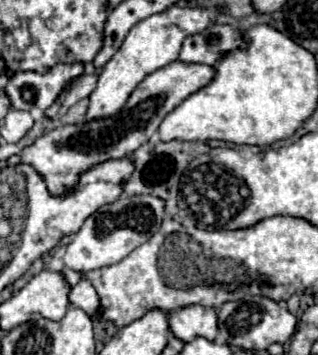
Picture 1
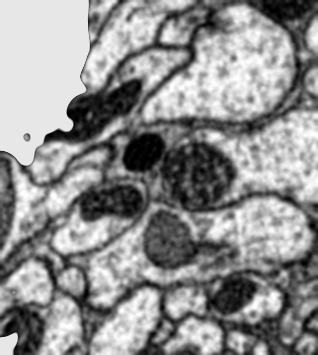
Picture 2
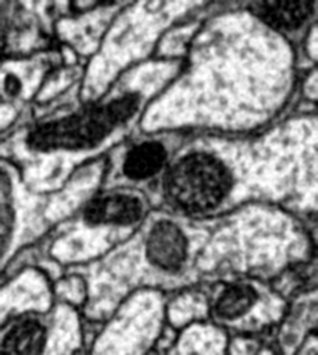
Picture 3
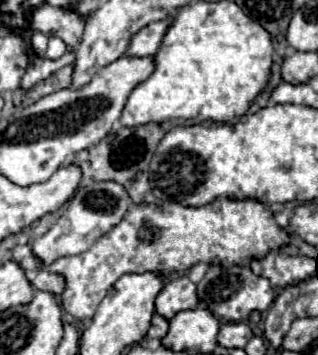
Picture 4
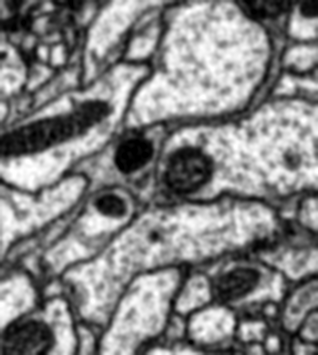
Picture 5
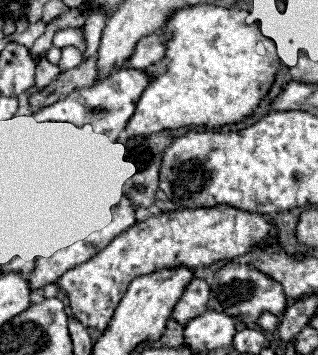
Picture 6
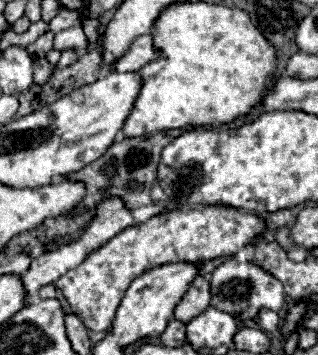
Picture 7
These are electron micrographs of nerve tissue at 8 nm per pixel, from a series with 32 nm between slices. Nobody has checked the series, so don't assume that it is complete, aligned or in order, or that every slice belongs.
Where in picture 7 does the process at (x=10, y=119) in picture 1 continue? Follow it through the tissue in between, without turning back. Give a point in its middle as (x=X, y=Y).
(x=6, y=106)

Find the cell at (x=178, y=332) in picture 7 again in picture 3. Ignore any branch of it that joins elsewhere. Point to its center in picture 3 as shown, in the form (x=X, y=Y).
(x=169, y=336)

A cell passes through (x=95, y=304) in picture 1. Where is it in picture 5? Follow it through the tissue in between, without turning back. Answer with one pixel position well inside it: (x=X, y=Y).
(x=56, y=287)

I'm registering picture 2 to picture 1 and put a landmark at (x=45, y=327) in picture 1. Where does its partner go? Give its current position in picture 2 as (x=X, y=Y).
(x=35, y=313)

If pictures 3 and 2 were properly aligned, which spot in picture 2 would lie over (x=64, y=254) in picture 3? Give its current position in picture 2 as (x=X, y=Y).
(x=62, y=246)

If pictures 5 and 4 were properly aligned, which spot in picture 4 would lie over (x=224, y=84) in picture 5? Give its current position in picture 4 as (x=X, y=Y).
(x=220, y=87)

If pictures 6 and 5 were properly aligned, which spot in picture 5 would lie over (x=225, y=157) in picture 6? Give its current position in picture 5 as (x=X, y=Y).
(x=219, y=147)

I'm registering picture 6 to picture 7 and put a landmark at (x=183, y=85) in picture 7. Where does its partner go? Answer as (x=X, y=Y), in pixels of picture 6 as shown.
(x=183, y=85)

